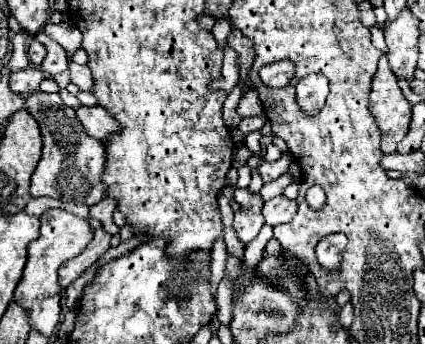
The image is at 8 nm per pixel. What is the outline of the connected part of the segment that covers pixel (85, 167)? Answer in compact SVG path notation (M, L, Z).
M31 93L27 95L29 113L41 127L43 155L31 177L31 197L53 197L65 203L95 205L105 197L101 175L105 171L105 143L87 135L77 123L77 115L67 107L59 93Z

